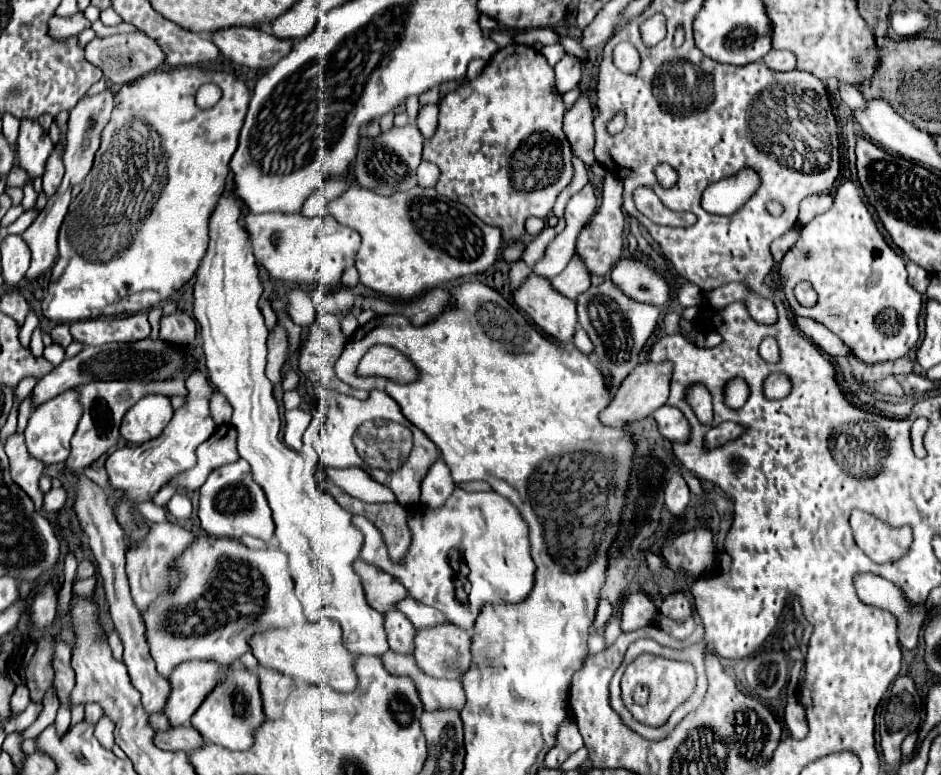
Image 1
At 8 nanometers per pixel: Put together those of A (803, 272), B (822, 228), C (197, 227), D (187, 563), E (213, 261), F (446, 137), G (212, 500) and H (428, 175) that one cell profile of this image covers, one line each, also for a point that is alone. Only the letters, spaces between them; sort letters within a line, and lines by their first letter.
A B
C
D
E
F
G
H

